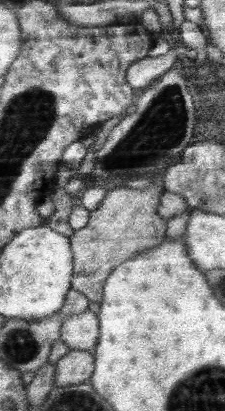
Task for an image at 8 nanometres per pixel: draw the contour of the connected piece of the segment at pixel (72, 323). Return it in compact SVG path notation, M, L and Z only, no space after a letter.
M90 309L80 315L68 316L64 322L61 339L71 350L85 350L96 354L100 338L100 316Z

